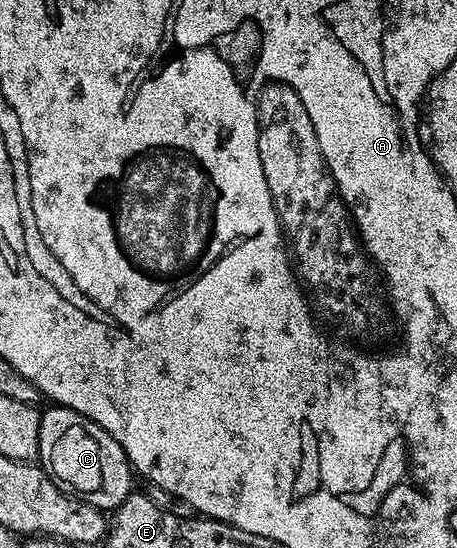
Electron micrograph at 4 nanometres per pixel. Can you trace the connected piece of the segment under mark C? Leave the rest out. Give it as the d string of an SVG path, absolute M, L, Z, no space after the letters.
M52 404L49 407L48 411L45 409L41 413L38 428L38 448L40 449L38 462L44 473L62 493L83 502L89 502L97 510L115 511L116 507L122 504L122 500L126 500L126 496L134 490L132 486L134 471L128 463L126 452L118 444L118 440L114 440L114 436L110 436L110 432L103 430L92 418L82 416L65 406Z

